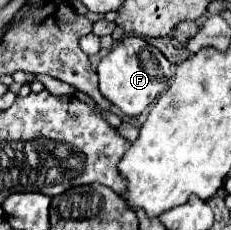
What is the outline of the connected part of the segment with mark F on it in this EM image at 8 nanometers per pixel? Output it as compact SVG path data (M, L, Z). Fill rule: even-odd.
M125 37L119 45L115 45L99 63L99 89L103 97L117 107L127 117L139 117L157 95L161 95L171 83L171 63L167 57L153 45L149 45L143 37Z

